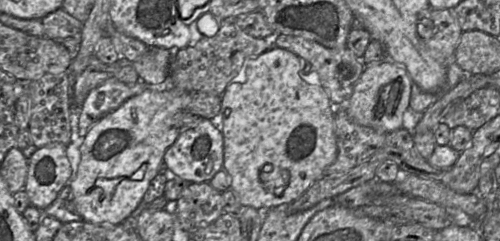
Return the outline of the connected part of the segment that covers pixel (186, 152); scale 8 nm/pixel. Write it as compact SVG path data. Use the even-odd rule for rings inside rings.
M203 118L196 127L180 133L175 143L165 152L163 161L168 169L185 181L191 183L209 182L223 169L223 134L210 119Z

